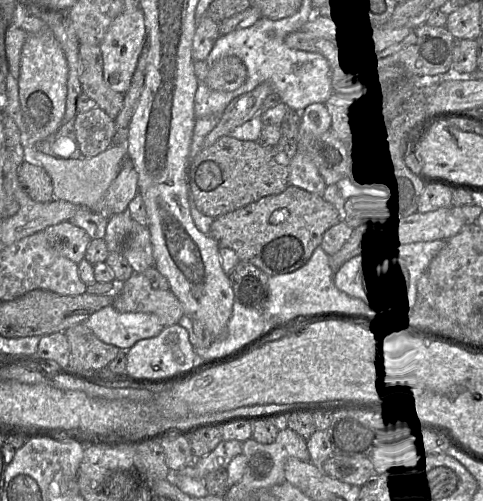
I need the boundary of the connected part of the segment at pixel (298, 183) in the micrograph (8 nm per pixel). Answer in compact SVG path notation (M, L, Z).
M297 152L291 161L289 184L322 197L327 187L315 163L301 152Z

